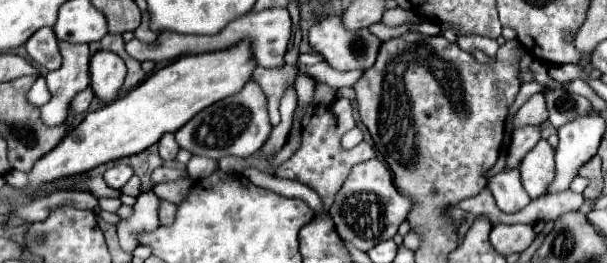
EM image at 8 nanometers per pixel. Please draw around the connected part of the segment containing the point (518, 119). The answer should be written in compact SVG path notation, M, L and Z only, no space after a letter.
M542 93L532 95L514 115L512 121L512 131L526 127L526 125L542 125L548 119L548 111L546 111L546 103L542 99Z

